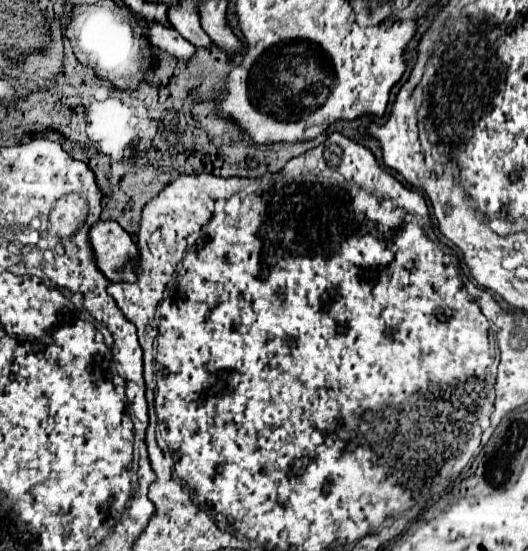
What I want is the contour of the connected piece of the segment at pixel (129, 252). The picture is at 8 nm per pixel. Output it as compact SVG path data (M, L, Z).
M99 220L91 228L89 238L97 266L111 282L135 282L139 250L135 250L133 238L117 222Z

